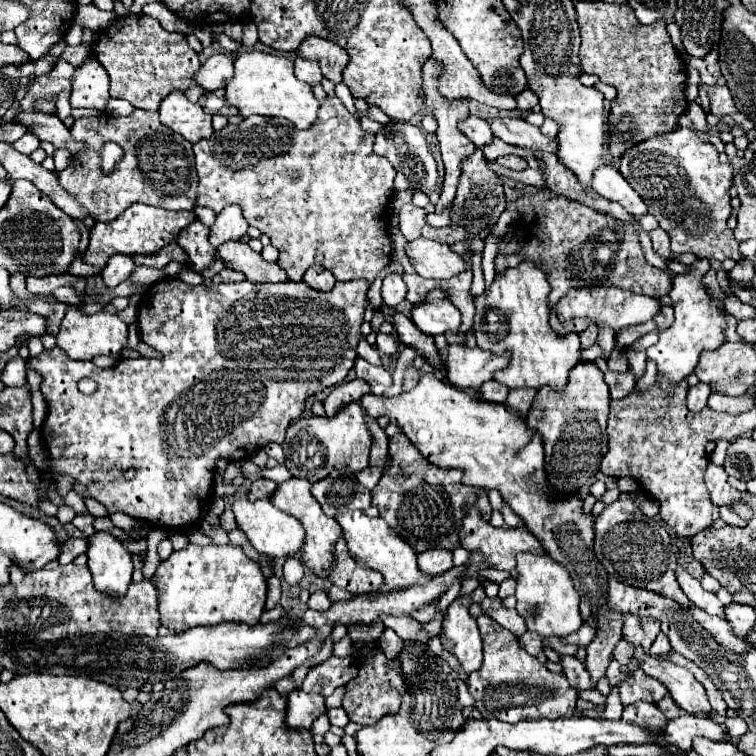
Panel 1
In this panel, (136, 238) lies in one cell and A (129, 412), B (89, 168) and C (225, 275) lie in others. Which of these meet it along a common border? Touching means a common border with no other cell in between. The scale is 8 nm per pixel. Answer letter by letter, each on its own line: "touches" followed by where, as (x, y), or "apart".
A: apart
B: touches (145, 204)
C: apart

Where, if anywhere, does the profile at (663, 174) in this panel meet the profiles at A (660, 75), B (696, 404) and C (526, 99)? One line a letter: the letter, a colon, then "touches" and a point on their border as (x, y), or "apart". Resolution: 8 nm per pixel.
A: touches (647, 139)
B: apart
C: apart

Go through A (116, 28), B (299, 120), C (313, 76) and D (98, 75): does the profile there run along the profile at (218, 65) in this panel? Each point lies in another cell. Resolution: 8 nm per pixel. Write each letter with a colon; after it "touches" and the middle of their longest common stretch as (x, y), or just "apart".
A: touches (195, 74)
B: touches (233, 74)
C: apart
D: apart

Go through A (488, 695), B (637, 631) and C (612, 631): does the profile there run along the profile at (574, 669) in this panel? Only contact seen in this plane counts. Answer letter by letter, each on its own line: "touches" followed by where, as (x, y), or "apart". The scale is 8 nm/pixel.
A: touches (570, 683)
B: apart
C: touches (588, 673)

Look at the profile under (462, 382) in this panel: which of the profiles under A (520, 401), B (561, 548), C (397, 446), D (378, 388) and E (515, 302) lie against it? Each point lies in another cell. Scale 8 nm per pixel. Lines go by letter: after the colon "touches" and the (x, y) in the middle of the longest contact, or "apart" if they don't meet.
A: apart
B: touches (460, 388)
C: apart
D: apart
E: touches (496, 355)

